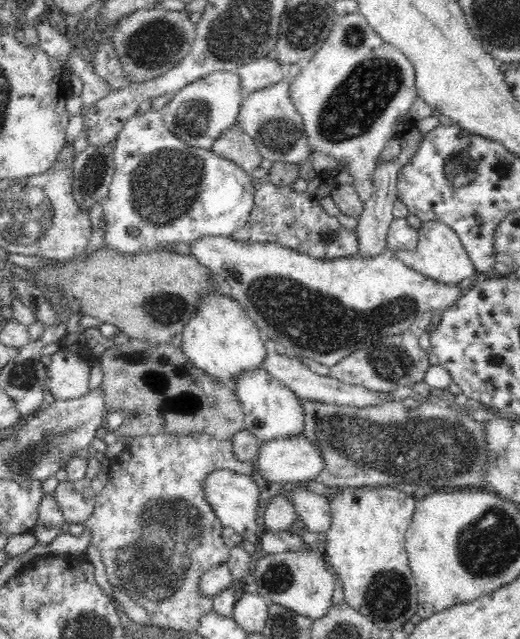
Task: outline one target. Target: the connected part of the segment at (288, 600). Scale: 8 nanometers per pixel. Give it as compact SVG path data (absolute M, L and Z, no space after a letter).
M302 550L275 554L258 554L251 579L257 584L257 593L269 602L276 603L312 621L323 618L332 607L334 584L337 575L328 569L326 554L318 550Z

